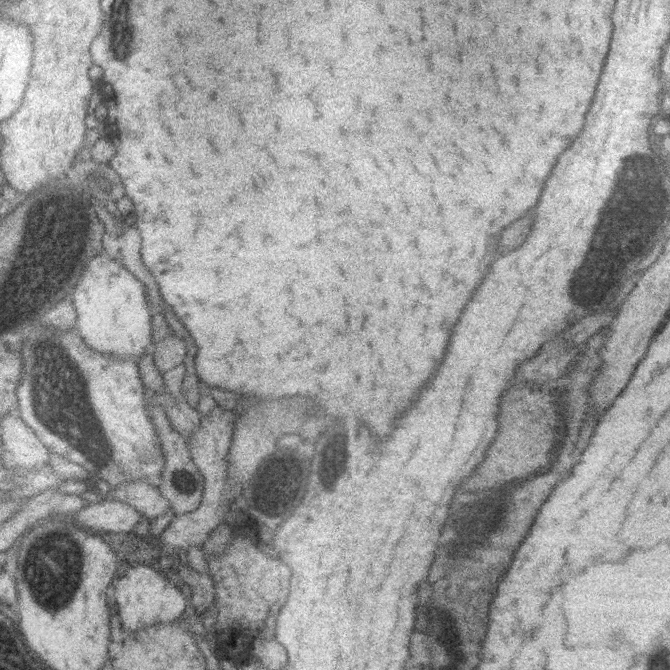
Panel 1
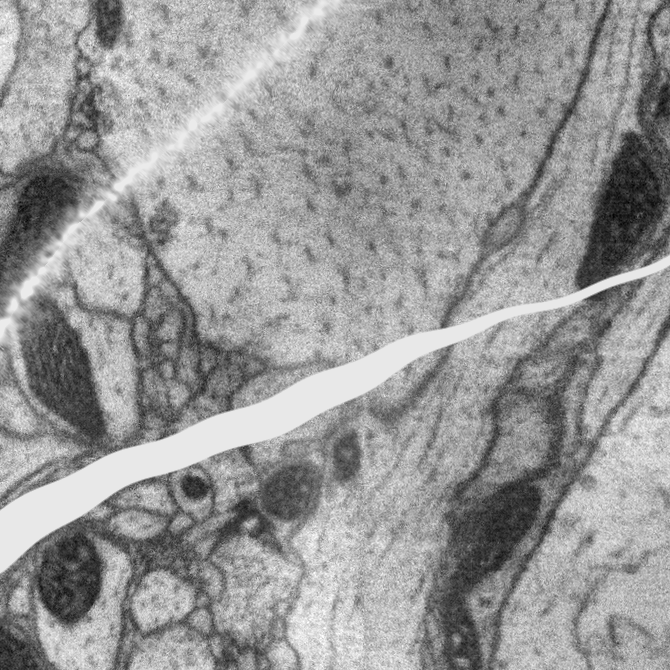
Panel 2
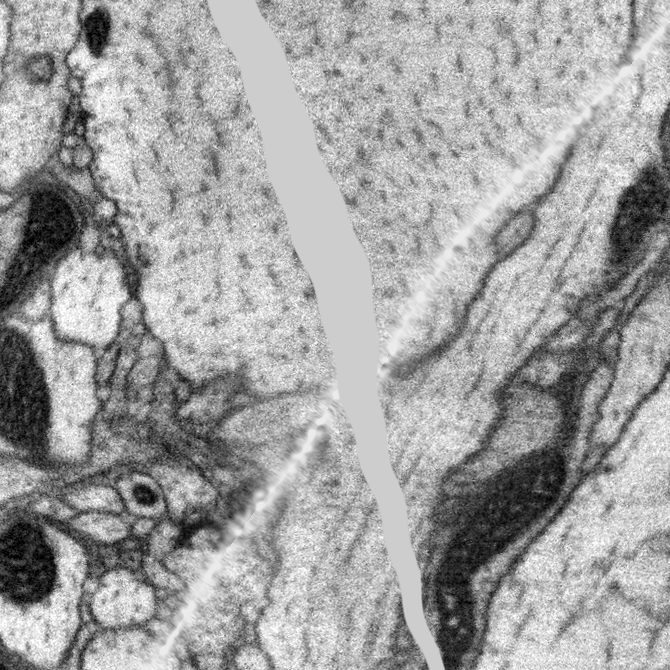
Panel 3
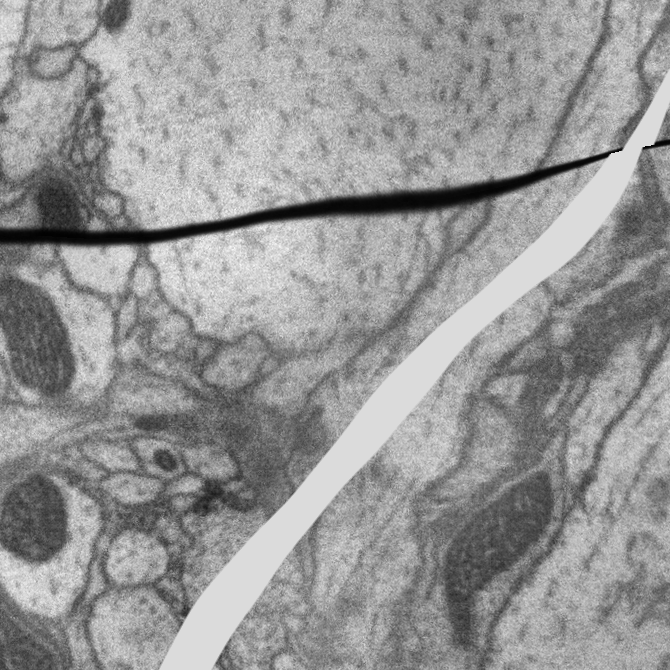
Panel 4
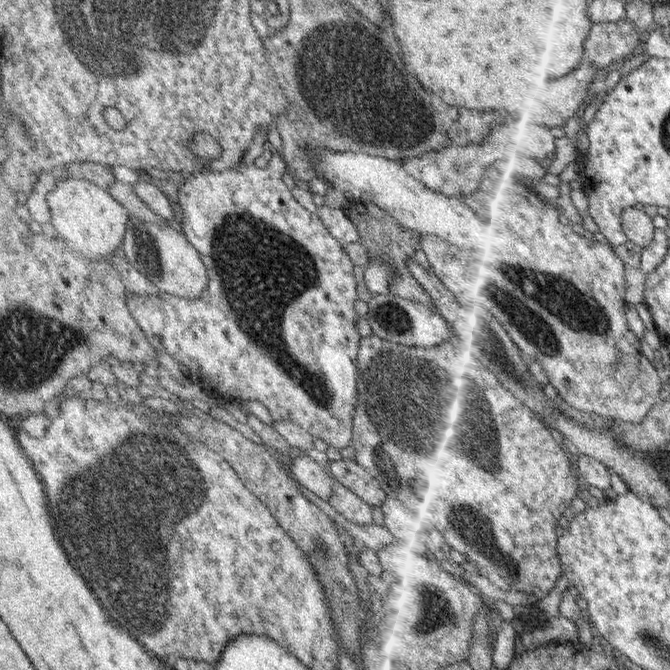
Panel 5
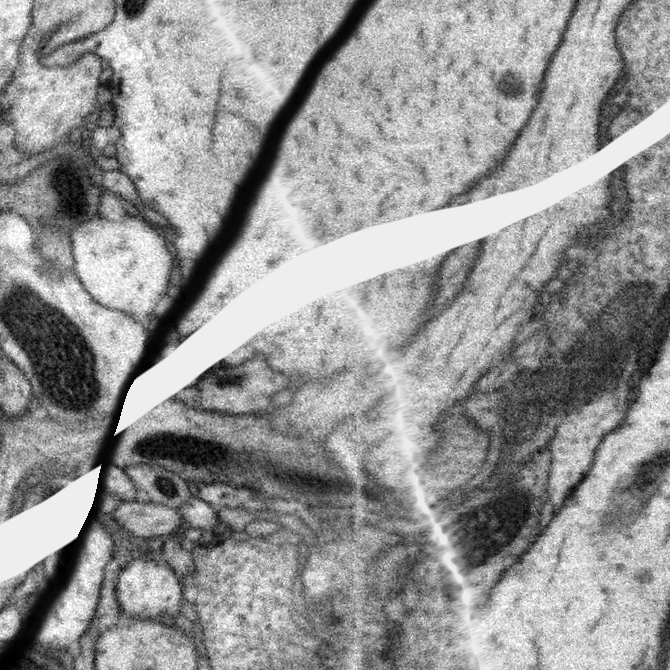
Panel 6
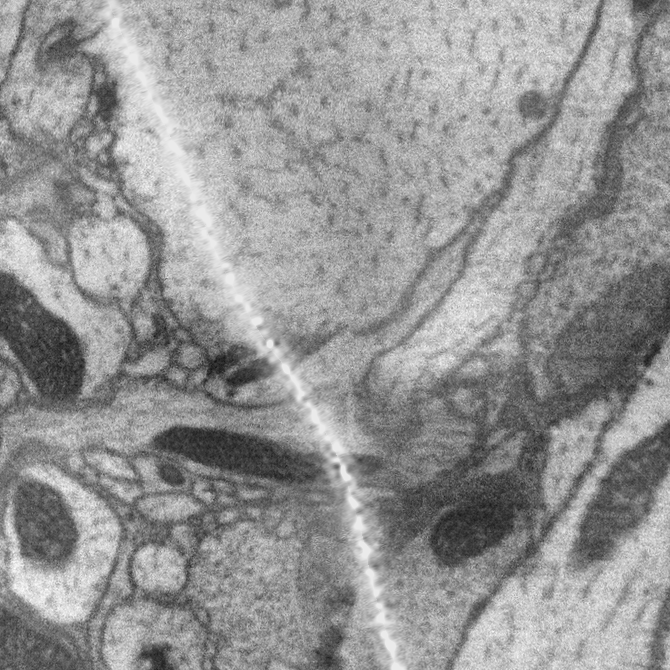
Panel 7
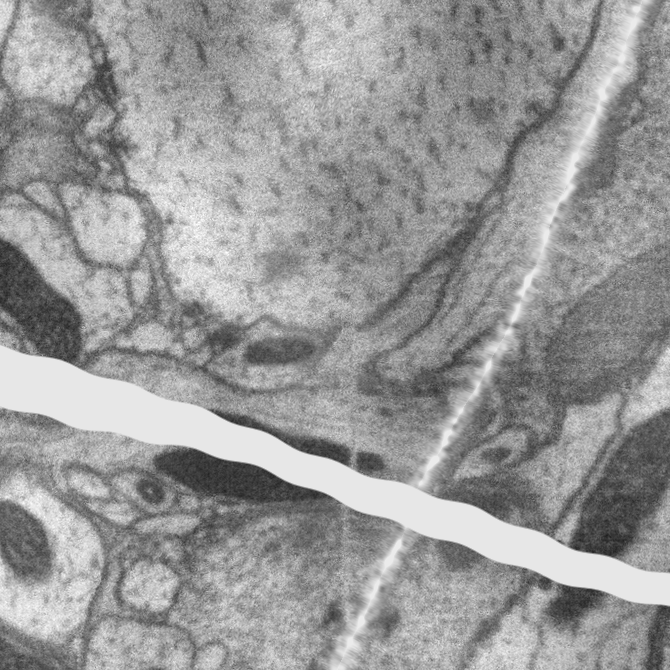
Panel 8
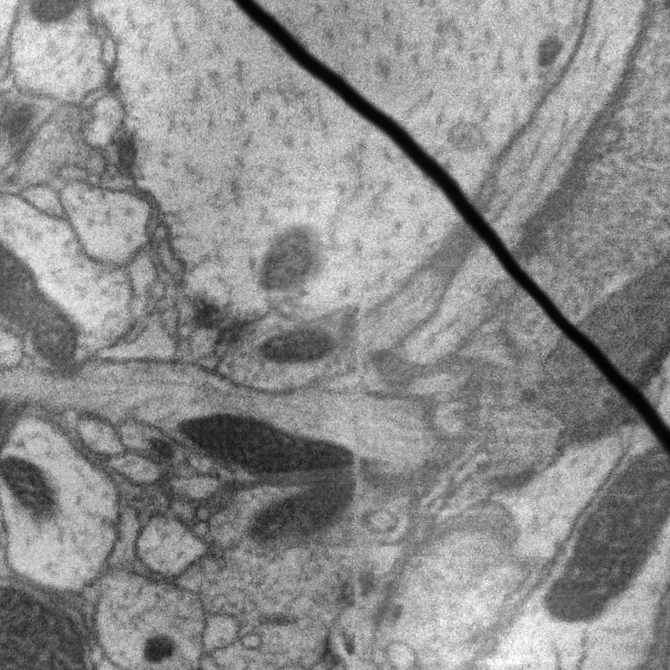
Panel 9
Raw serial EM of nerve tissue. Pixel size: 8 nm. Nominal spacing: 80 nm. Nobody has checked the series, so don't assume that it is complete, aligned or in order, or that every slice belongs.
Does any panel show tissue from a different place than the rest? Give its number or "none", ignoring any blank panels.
5

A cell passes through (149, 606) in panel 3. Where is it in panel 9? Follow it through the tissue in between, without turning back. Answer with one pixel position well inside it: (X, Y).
(168, 546)

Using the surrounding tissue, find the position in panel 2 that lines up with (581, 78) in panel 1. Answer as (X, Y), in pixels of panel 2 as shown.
(577, 50)

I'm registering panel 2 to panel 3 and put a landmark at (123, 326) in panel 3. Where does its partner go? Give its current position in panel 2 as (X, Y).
(147, 282)

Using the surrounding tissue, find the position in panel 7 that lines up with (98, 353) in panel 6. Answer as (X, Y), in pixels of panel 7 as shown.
(88, 357)

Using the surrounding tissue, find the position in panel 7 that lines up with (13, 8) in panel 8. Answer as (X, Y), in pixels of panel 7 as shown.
(14, 28)

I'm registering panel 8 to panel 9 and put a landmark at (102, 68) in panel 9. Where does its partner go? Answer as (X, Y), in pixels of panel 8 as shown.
(95, 67)

